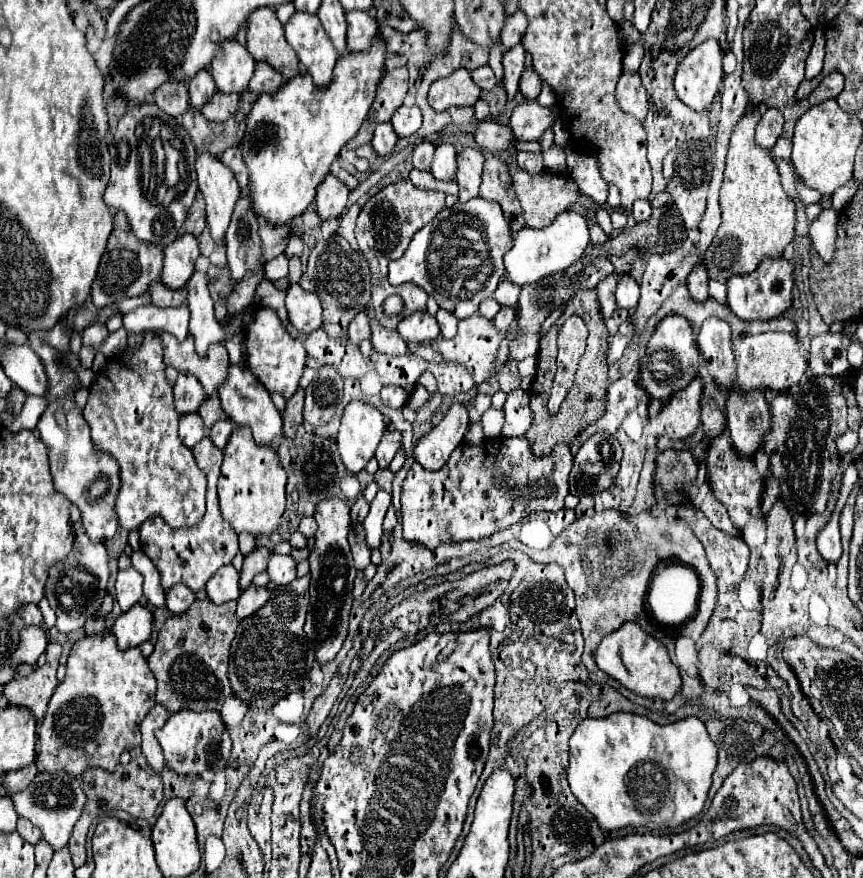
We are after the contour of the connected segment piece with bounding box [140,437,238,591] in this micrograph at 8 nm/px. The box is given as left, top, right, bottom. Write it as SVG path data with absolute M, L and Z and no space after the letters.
M208 437L198 441L192 449L198 467L204 471L208 479L208 495L206 495L206 513L202 521L194 527L182 527L172 529L164 523L162 517L150 517L140 527L140 545L146 549L146 555L154 561L154 565L160 571L162 587L168 589L170 585L184 583L192 591L200 591L206 587L208 579L222 567L232 563L234 555L238 553L238 535L234 529L230 529L230 523L222 519L220 507L218 507L218 495L216 495L216 483L220 477L220 465L222 465L222 451L212 445Z

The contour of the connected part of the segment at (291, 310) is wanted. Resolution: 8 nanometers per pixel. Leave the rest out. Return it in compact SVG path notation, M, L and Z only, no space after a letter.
M298 283L290 285L286 295L286 309L290 323L300 333L312 333L322 325L322 305L316 293L302 289Z

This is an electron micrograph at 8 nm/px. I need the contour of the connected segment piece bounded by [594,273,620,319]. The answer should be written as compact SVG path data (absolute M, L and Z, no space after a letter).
M612 273L610 277L604 277L598 287L594 289L596 291L596 297L598 297L598 305L600 305L600 313L604 319L608 319L614 309L616 309L616 301L614 301L614 289L616 289L616 283L618 283L618 273Z

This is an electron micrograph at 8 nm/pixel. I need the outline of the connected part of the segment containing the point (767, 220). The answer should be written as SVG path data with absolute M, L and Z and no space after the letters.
M750 109L750 113L742 115L742 121L734 125L734 133L730 139L728 155L726 155L726 169L724 181L720 187L720 207L722 207L722 223L716 233L716 241L704 253L704 265L708 267L710 279L728 281L730 275L744 275L752 273L764 257L778 257L784 253L786 245L794 239L794 225L796 225L796 203L784 191L778 175L778 167L770 151L764 151L754 143L754 129L760 121L760 113Z

